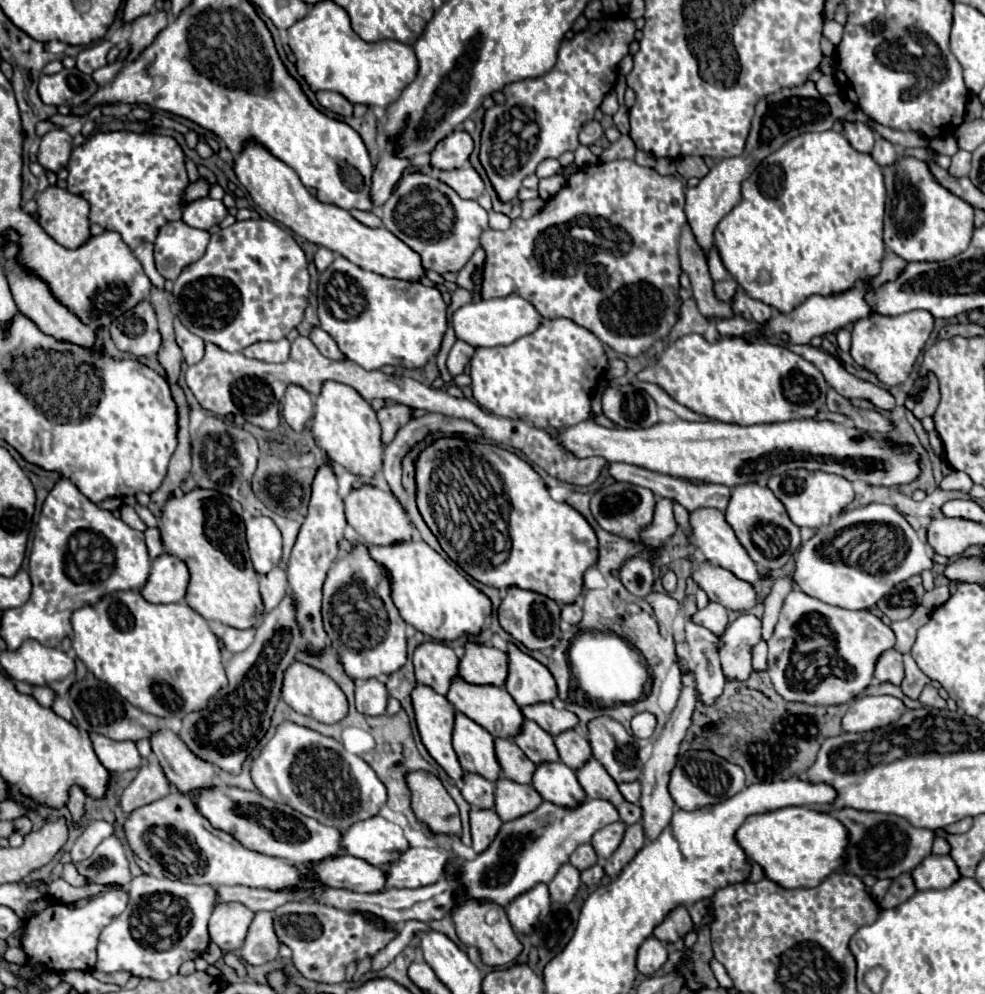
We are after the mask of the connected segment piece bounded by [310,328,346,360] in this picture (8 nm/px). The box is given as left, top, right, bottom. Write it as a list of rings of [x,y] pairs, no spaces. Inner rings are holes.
[[[312,328],[310,340],[314,342],[314,346],[316,346],[326,358],[332,358],[332,360],[346,360],[344,354],[340,354],[340,348],[336,346],[334,338],[332,338],[328,332],[324,332],[322,328]]]

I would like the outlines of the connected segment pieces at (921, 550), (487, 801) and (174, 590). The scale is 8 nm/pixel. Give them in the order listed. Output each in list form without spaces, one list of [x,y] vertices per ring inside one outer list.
[[[870,504],[864,508],[856,508],[852,512],[842,512],[828,526],[820,528],[810,540],[800,544],[800,550],[794,554],[794,584],[808,596],[818,598],[826,604],[834,604],[846,610],[866,610],[874,606],[892,586],[922,574],[924,570],[932,570],[932,560],[926,552],[926,540],[912,530],[912,526],[904,520],[904,516],[886,504]]]
[[[468,774],[462,776],[462,796],[466,802],[474,808],[492,808],[494,806],[494,784],[486,778],[480,778],[480,774]]]
[[[162,554],[152,562],[148,582],[140,588],[144,600],[152,604],[182,602],[188,584],[188,568],[182,560]]]

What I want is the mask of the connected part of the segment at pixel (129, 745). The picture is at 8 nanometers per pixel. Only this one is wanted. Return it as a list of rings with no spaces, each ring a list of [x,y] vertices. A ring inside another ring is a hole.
[[[90,734],[92,738],[92,744],[94,744],[94,750],[100,758],[100,762],[112,772],[112,774],[122,774],[126,770],[134,770],[134,768],[140,768],[142,764],[142,756],[136,748],[134,742],[116,742],[116,740],[110,740],[102,734]]]

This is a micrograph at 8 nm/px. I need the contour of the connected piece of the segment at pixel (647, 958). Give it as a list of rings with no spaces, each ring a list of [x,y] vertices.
[[[650,936],[650,938],[646,938],[646,940],[640,944],[640,948],[638,948],[636,968],[638,968],[644,976],[650,976],[650,974],[654,974],[656,970],[662,968],[662,964],[666,962],[666,958],[668,958],[666,946],[664,946],[658,938]]]

